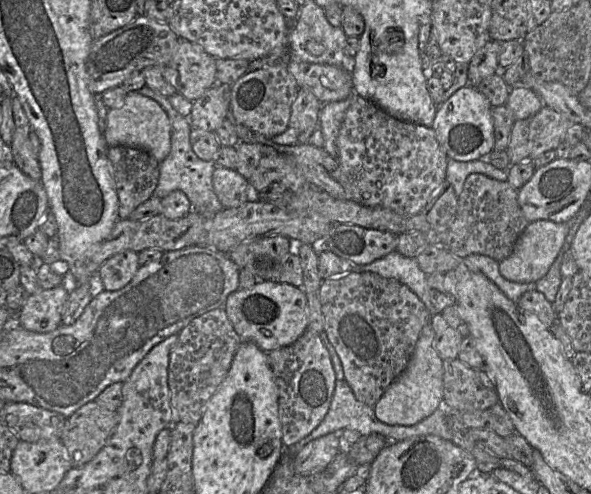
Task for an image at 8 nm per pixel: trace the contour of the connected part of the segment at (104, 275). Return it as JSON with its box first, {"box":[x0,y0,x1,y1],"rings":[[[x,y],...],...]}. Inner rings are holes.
{"box":[99,250,139,291],"rings":[[[125,250],[107,259],[99,268],[104,290],[116,291],[126,286],[139,267],[138,254]]]}

